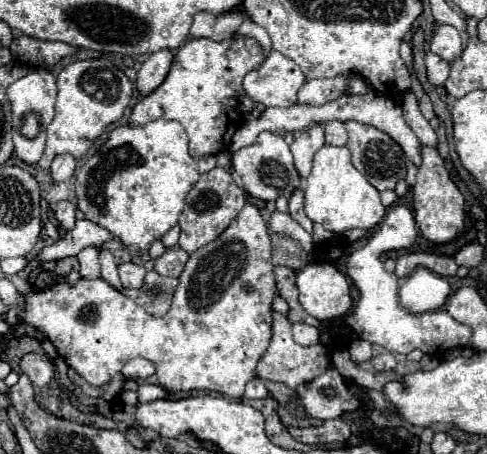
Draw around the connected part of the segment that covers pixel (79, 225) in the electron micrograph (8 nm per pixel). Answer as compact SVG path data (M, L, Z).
M83 218L83 220L77 220L75 228L69 230L59 242L45 246L39 252L39 260L45 262L45 260L61 260L65 256L77 256L87 246L99 248L101 244L111 240L113 240L113 234L109 234L109 230Z

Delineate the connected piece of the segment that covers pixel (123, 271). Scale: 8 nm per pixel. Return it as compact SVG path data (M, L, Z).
M125 262L119 266L119 276L125 288L139 288L145 278L145 268L137 266L133 262Z

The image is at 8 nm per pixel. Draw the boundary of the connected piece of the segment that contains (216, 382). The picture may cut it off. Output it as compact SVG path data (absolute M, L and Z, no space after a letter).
M245 204L245 208L237 214L237 218L229 224L229 228L213 242L205 244L203 248L195 250L189 254L189 260L185 264L185 270L183 274L179 276L179 284L175 288L175 296L173 296L173 304L169 308L169 312L165 316L151 316L147 314L139 304L135 304L129 296L125 296L123 292L119 292L117 288L113 288L109 282L105 282L103 278L95 278L95 280L85 280L81 278L75 286L69 284L67 280L65 282L59 282L55 286L51 286L49 290L43 290L43 292L31 292L31 294L25 294L25 318L21 318L23 322L27 324L33 324L35 328L39 328L51 342L53 346L59 350L59 354L65 358L65 362L77 372L81 374L89 384L93 386L101 386L105 382L109 382L115 374L121 372L121 368L125 366L125 362L129 362L131 358L147 358L155 364L157 368L157 378L159 378L159 386L165 390L165 392L189 392L189 390L213 390L213 392L221 392L229 398L235 398L235 400L241 400L243 398L243 392L245 392L245 384L249 380L255 380L257 378L257 362L261 360L261 356L265 354L267 346L269 346L269 340L271 340L271 324L273 324L273 300L277 298L277 282L273 278L273 264L271 264L271 238L269 238L269 232L267 232L267 224L265 220L261 218L259 210L253 206L253 204Z

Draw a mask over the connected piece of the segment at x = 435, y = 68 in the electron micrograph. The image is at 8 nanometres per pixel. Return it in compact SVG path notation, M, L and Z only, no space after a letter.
M429 52L425 56L425 66L427 66L427 76L429 76L429 82L435 84L435 86L443 86L447 76L449 76L449 62L443 60L441 56Z

